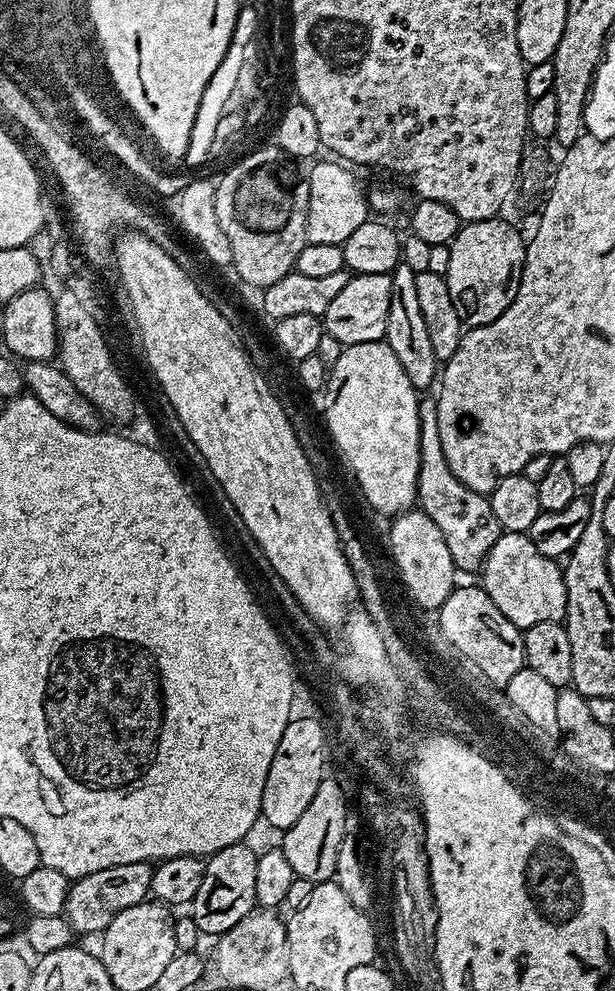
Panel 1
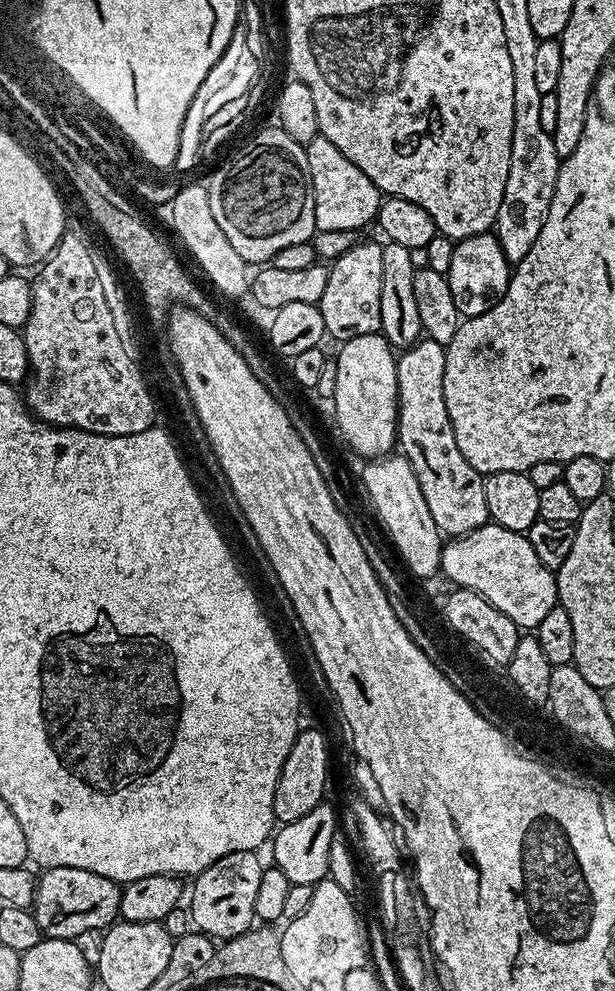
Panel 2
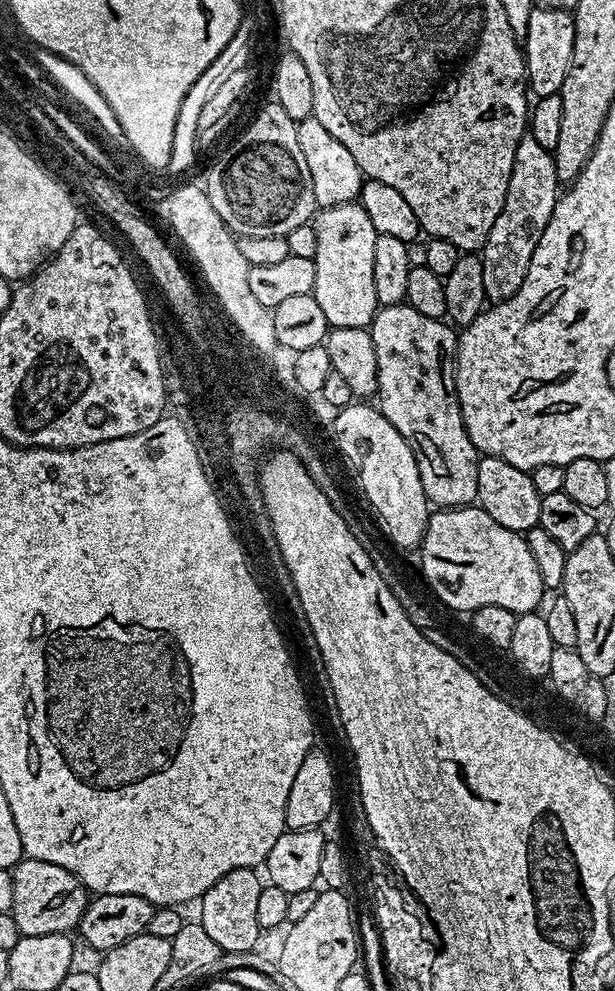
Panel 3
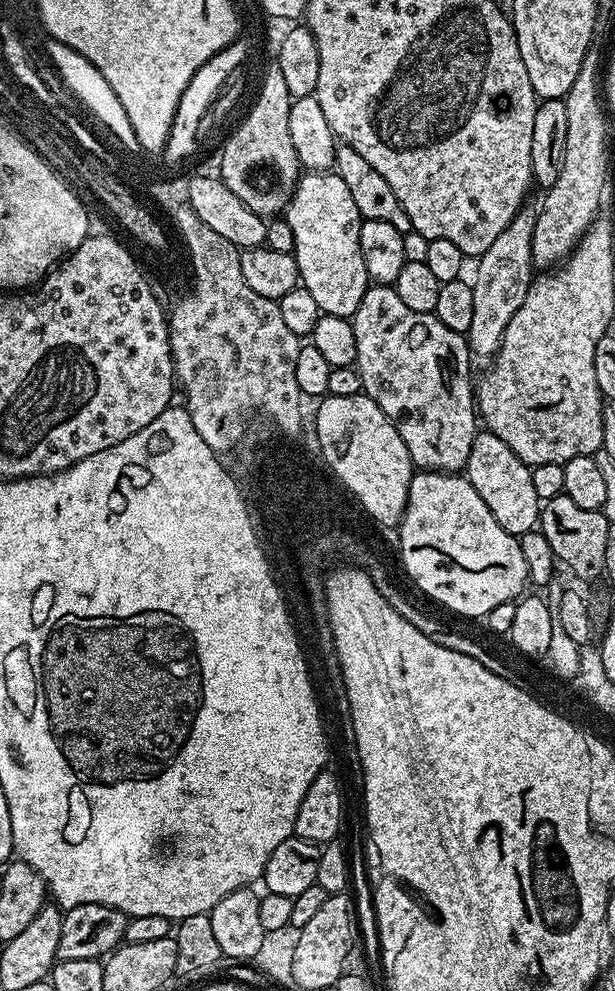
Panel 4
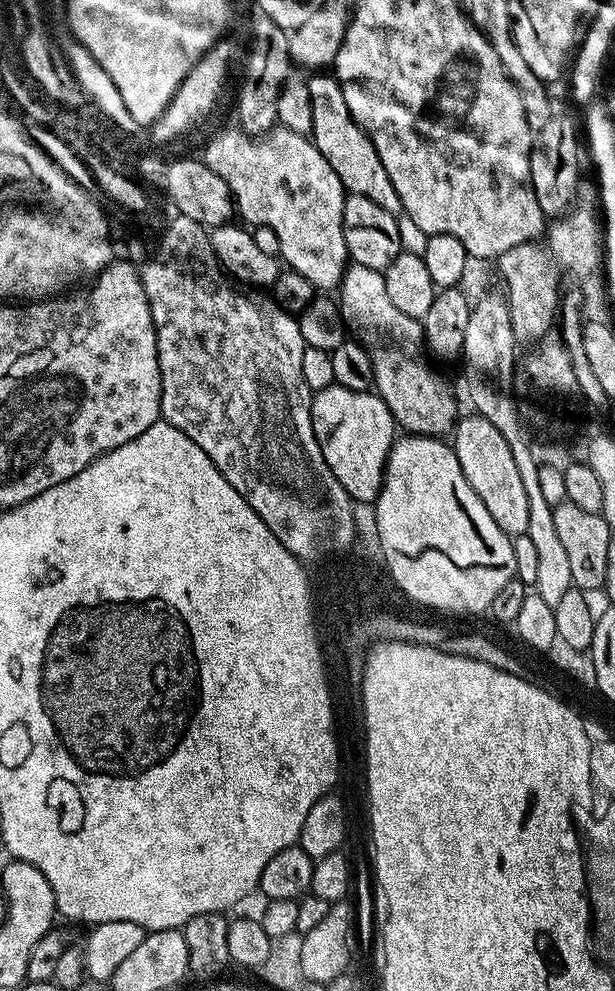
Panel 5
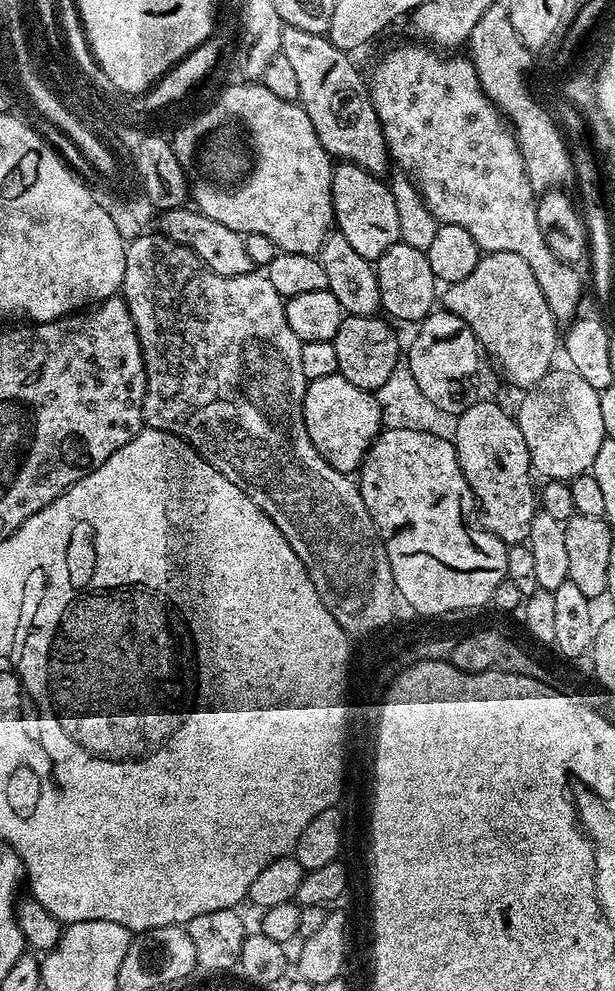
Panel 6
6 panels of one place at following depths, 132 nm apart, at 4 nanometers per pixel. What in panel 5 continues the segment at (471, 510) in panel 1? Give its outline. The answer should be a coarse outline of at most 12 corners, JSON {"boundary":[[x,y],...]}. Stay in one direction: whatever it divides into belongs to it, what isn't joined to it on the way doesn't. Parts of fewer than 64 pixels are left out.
{"boundary":[[349,263],[338,303],[374,391],[414,436],[447,437],[451,386],[383,272]]}

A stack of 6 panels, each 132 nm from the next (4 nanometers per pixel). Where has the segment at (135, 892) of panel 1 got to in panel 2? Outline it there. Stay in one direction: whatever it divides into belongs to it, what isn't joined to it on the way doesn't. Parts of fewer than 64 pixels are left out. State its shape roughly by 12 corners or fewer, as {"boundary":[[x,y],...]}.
{"boundary":[[77,867],[45,869],[32,913],[47,939],[117,921],[123,889]]}

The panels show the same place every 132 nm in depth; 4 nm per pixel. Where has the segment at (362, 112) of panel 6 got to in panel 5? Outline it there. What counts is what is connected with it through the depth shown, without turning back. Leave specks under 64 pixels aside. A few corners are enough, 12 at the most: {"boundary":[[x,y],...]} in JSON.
{"boundary":[[332,74],[307,77],[310,139],[345,193],[404,207]]}

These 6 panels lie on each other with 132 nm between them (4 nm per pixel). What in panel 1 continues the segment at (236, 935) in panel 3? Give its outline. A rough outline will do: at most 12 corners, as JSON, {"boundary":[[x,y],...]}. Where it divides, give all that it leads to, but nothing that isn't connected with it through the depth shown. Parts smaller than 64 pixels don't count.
{"boundary":[[241,842],[206,860],[190,905],[215,938],[257,907],[257,853]]}

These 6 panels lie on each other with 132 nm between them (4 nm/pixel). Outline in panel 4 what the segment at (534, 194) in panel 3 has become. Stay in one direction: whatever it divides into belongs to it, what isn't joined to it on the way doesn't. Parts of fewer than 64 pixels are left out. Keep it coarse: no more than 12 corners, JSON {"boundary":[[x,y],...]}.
{"boundary":[[525,206],[478,258],[466,339],[491,361],[534,279]]}

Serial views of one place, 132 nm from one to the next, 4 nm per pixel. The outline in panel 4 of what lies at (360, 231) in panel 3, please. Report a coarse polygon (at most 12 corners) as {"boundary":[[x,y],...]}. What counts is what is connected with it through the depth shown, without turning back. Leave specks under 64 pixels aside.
{"boundary":[[335,171],[286,209],[300,284],[351,318],[370,286],[362,217]]}

